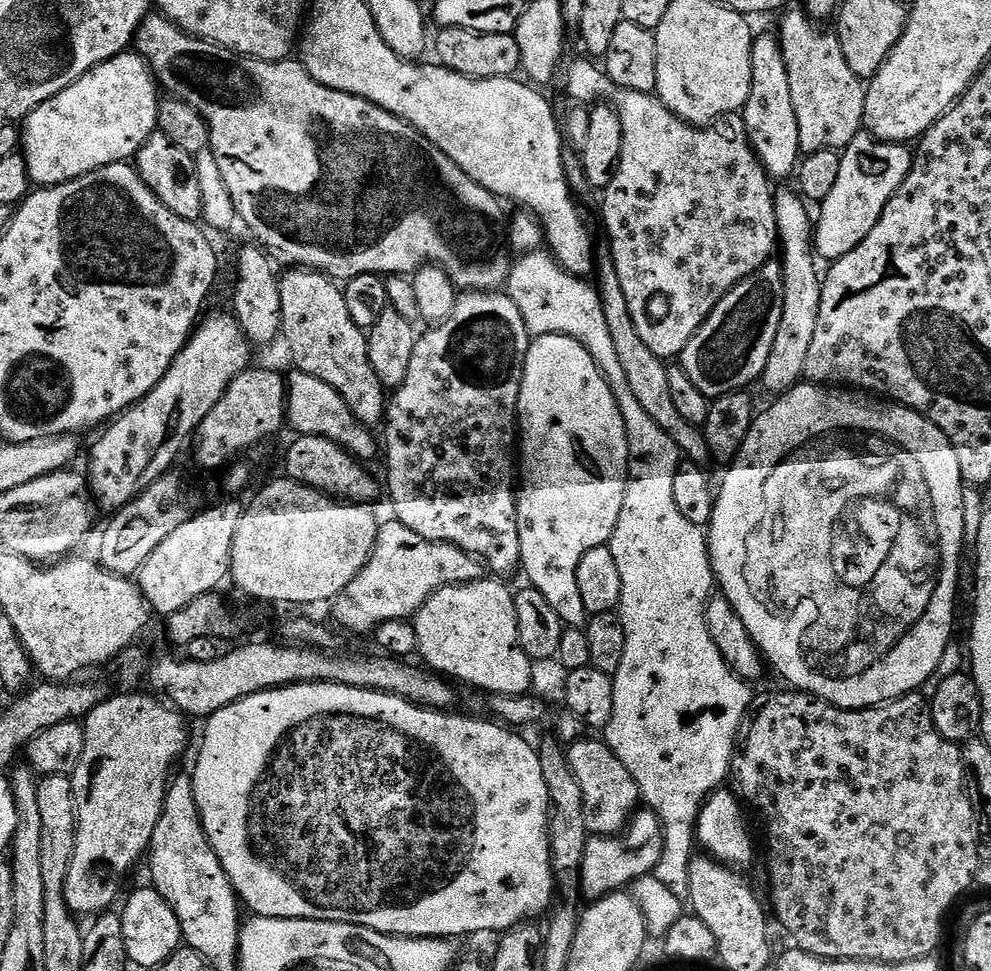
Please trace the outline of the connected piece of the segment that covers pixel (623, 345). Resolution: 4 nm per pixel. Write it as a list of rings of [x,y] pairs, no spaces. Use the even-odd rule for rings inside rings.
[[[607,246],[595,249],[595,276],[594,287],[600,295],[600,302],[606,312],[606,326],[610,326],[610,342],[614,342],[614,354],[618,354],[618,362],[622,365],[623,372],[626,373],[626,382],[630,382],[630,390],[633,392],[634,398],[638,398],[642,410],[646,410],[646,414],[650,414],[650,418],[654,418],[654,422],[658,422],[658,426],[662,426],[662,430],[666,430],[666,434],[670,434],[670,438],[674,438],[680,455],[685,461],[701,466],[707,465],[706,462],[709,463],[710,457],[703,431],[690,426],[690,422],[686,422],[686,418],[682,418],[682,414],[678,414],[674,402],[670,399],[670,386],[666,379],[668,370],[665,361],[656,356],[654,350],[650,350],[650,346],[646,346],[646,342],[642,342],[638,330],[634,330],[634,318],[630,318],[630,310],[626,306],[626,294],[622,294],[622,282],[618,282],[612,249]]]

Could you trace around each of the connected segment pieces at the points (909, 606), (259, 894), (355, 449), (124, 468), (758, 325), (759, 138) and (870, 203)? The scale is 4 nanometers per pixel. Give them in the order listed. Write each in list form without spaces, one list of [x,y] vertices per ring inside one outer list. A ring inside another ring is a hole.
[[[801,382],[797,384],[795,388],[788,389],[788,391],[783,393],[777,400],[780,401],[778,401],[777,404],[770,405],[761,416],[759,413],[759,415],[753,419],[752,428],[748,432],[748,436],[744,440],[743,446],[740,448],[739,456],[731,461],[729,468],[732,469],[725,474],[724,481],[721,482],[720,488],[718,484],[718,491],[714,496],[712,520],[706,525],[706,539],[708,542],[708,560],[712,564],[712,574],[715,583],[718,585],[719,591],[730,602],[730,606],[734,606],[738,618],[742,618],[742,622],[750,634],[752,643],[760,649],[761,653],[766,657],[767,663],[771,665],[771,667],[773,664],[773,666],[776,667],[790,683],[792,683],[789,685],[791,685],[793,689],[806,692],[809,696],[817,696],[818,699],[824,700],[828,704],[832,704],[836,708],[873,708],[879,704],[890,702],[899,696],[905,696],[911,692],[923,689],[923,684],[926,683],[928,679],[931,681],[933,677],[941,671],[939,668],[940,663],[944,660],[944,651],[947,650],[948,643],[952,640],[952,623],[956,620],[956,579],[960,576],[960,551],[963,549],[965,550],[966,548],[964,540],[962,500],[962,492],[966,485],[964,481],[960,479],[958,458],[954,454],[952,443],[946,438],[946,434],[942,434],[942,430],[938,430],[938,426],[934,426],[929,420],[924,416],[919,416],[914,410],[904,407],[903,404],[889,402],[884,398],[877,398],[875,395],[869,394],[863,390],[845,390],[840,386],[821,386],[811,382]],[[788,448],[792,448],[792,452],[782,460],[782,464],[774,464],[774,462],[776,462]],[[770,468],[778,468],[778,470],[772,474],[772,478],[766,478],[766,474],[768,474]],[[816,468],[830,468],[830,476],[834,476],[834,480],[830,478],[830,484],[828,484],[828,480],[826,480],[826,484],[824,484],[824,482],[822,482],[822,484],[814,484],[814,482],[820,482],[820,480],[816,480]],[[782,500],[790,500],[790,502],[794,502],[794,504],[790,504],[790,506],[794,506],[794,510],[792,510],[792,512],[794,512],[794,526],[790,526],[790,528],[792,528],[792,530],[790,530],[790,534],[792,534],[792,536],[790,536],[790,538],[792,538],[792,540],[790,540],[790,542],[792,542],[790,548],[792,548],[792,550],[790,550],[788,554],[778,554],[776,560],[774,560],[774,556],[772,556],[772,562],[770,562],[770,558],[762,558],[762,556],[758,558],[756,552],[752,552],[750,548],[746,550],[746,556],[744,556],[744,548],[742,548],[742,546],[746,544],[746,542],[744,542],[744,540],[746,540],[746,534],[750,532],[750,528],[752,528],[752,526],[756,524],[756,520],[758,520],[758,512],[762,512],[762,518],[764,518],[764,512],[770,512],[770,510],[758,510],[758,502],[766,502],[766,504],[772,502],[772,504],[776,504],[776,502],[782,502]]]
[[[287,684],[287,685],[285,685],[285,687],[284,687],[284,688],[270,688],[270,689],[268,689],[268,690],[266,690],[266,691],[265,691],[265,692],[255,692],[255,693],[254,693],[254,694],[250,694],[250,695],[249,695],[249,696],[247,696],[247,697],[246,697],[246,698],[242,698],[242,699],[241,699],[241,700],[239,700],[239,701],[238,701],[238,702],[234,702],[234,703],[233,703],[233,704],[227,704],[227,705],[226,705],[226,706],[225,706],[225,707],[224,707],[224,708],[223,708],[223,709],[222,709],[222,710],[218,710],[218,711],[217,711],[217,712],[215,712],[215,714],[214,714],[214,715],[213,715],[213,716],[209,716],[209,717],[207,717],[207,720],[206,720],[206,723],[205,723],[205,724],[208,724],[208,725],[206,725],[206,726],[205,726],[205,728],[204,728],[204,741],[202,741],[202,742],[201,742],[201,744],[200,744],[200,753],[198,753],[198,754],[197,754],[197,756],[196,756],[196,769],[194,769],[194,770],[193,770],[193,772],[190,772],[190,779],[191,779],[191,782],[192,782],[192,793],[193,793],[193,794],[194,794],[194,798],[195,798],[195,799],[196,799],[196,805],[197,805],[197,806],[198,806],[198,810],[199,810],[199,811],[200,811],[200,823],[201,823],[201,824],[203,824],[203,826],[204,826],[204,832],[205,832],[205,833],[206,833],[206,835],[207,835],[207,836],[208,836],[208,841],[209,841],[209,842],[210,842],[210,846],[211,846],[211,847],[212,847],[212,849],[213,849],[213,850],[214,850],[214,854],[215,854],[215,855],[216,855],[216,857],[217,857],[217,858],[218,858],[218,859],[220,859],[220,864],[221,864],[221,865],[222,865],[222,867],[223,867],[223,868],[224,868],[224,869],[225,869],[225,870],[226,870],[226,874],[227,874],[227,875],[228,875],[228,881],[230,881],[230,882],[231,882],[231,884],[232,884],[232,889],[233,889],[233,890],[235,890],[235,891],[236,891],[236,895],[237,895],[237,897],[239,897],[239,899],[240,899],[240,900],[241,900],[241,901],[242,901],[242,904],[243,904],[243,907],[244,907],[244,908],[245,908],[245,909],[247,909],[247,907],[248,907],[248,908],[249,908],[249,910],[250,910],[250,911],[249,911],[249,913],[252,913],[252,914],[255,914],[255,915],[257,915],[257,916],[265,916],[265,917],[266,917],[266,918],[282,918],[282,919],[283,919],[283,920],[325,920],[325,921],[326,921],[326,922],[346,922],[346,923],[347,923],[347,924],[357,924],[357,925],[358,925],[358,926],[362,926],[362,927],[363,927],[363,928],[369,928],[369,929],[370,929],[370,930],[374,930],[374,931],[375,931],[375,932],[381,932],[381,933],[382,933],[382,934],[386,934],[386,935],[387,935],[387,936],[410,936],[410,937],[413,937],[413,938],[457,938],[457,937],[456,937],[456,936],[468,936],[468,935],[470,935],[470,934],[471,934],[471,932],[496,932],[496,933],[495,933],[495,934],[503,934],[503,933],[505,933],[505,932],[507,932],[507,931],[508,931],[508,929],[509,929],[509,928],[515,928],[515,927],[516,927],[516,925],[517,925],[517,924],[519,924],[519,923],[521,923],[521,922],[524,922],[524,921],[527,921],[527,920],[528,920],[528,919],[529,919],[529,918],[536,918],[536,917],[532,917],[532,916],[536,916],[536,915],[538,915],[538,914],[539,914],[539,912],[541,912],[541,914],[544,914],[544,913],[547,913],[547,912],[548,912],[548,911],[549,911],[549,908],[550,908],[550,903],[549,903],[549,904],[548,904],[548,891],[549,891],[549,892],[550,892],[550,893],[551,893],[551,892],[552,892],[552,891],[553,891],[553,888],[554,888],[554,881],[553,881],[553,878],[552,878],[552,867],[551,867],[551,866],[550,866],[550,860],[549,860],[549,858],[548,858],[548,817],[549,817],[549,815],[550,815],[550,805],[549,805],[549,802],[548,802],[548,791],[547,791],[547,790],[546,790],[546,778],[542,778],[542,762],[541,762],[541,761],[540,761],[540,754],[539,754],[539,751],[537,751],[537,749],[536,749],[536,748],[535,748],[535,747],[533,747],[533,745],[532,745],[532,748],[531,748],[531,746],[530,746],[530,745],[528,745],[528,744],[527,744],[527,742],[526,742],[526,741],[524,741],[524,740],[523,740],[523,738],[522,738],[522,737],[520,737],[520,736],[523,736],[523,735],[521,735],[521,733],[520,733],[520,732],[519,732],[519,731],[516,731],[516,730],[512,730],[512,731],[509,731],[509,729],[508,729],[508,728],[507,728],[507,727],[505,727],[505,725],[504,725],[504,724],[503,724],[503,723],[500,723],[500,722],[493,722],[493,721],[492,721],[492,720],[491,720],[491,719],[488,719],[488,720],[489,720],[489,721],[488,721],[488,720],[475,720],[475,718],[474,718],[474,717],[472,717],[472,716],[451,716],[451,715],[452,715],[452,714],[453,714],[453,713],[452,713],[452,712],[451,712],[451,711],[448,711],[448,710],[437,710],[437,709],[435,709],[435,708],[421,708],[421,707],[420,707],[420,705],[418,705],[418,704],[412,704],[412,703],[410,703],[410,701],[408,701],[408,700],[404,700],[404,699],[402,699],[402,698],[401,698],[401,696],[392,696],[392,695],[390,695],[390,694],[389,694],[389,693],[388,693],[388,692],[375,692],[375,691],[374,691],[374,690],[366,690],[366,689],[365,689],[365,688],[351,688],[351,687],[350,687],[350,686],[346,686],[346,685],[345,685],[345,684]]]
[[[292,370],[292,373],[289,371],[286,376],[286,424],[290,429],[293,428],[293,433],[299,434],[301,436],[321,436],[322,438],[326,438],[330,442],[334,442],[338,446],[342,446],[351,456],[356,457],[357,460],[361,462],[369,462],[368,460],[372,460],[376,456],[378,456],[378,440],[372,437],[373,429],[369,427],[367,424],[363,424],[362,422],[358,422],[358,418],[354,418],[354,414],[350,410],[350,406],[346,406],[346,402],[342,398],[342,394],[338,394],[338,390],[334,390],[334,386],[326,386],[326,382],[322,382],[318,378],[314,378],[310,374],[306,374],[305,372],[301,372],[299,370]]]
[[[212,312],[207,316],[208,313],[199,321],[158,386],[137,404],[124,409],[97,438],[88,456],[86,479],[93,501],[99,507],[101,504],[108,514],[125,508],[157,477],[171,469],[168,467],[179,454],[180,447],[187,440],[189,443],[202,418],[210,414],[232,379],[249,367],[250,343],[235,316],[228,312]]]
[[[776,262],[763,264],[756,272],[739,280],[714,306],[714,310],[702,322],[702,326],[686,342],[678,363],[690,374],[690,382],[709,398],[725,396],[727,392],[747,389],[751,380],[759,381],[764,375],[766,358],[770,358],[770,346],[774,346],[774,334],[778,334],[778,322],[782,318],[782,274]]]
[[[764,32],[755,37],[750,50],[750,98],[742,109],[744,130],[752,141],[752,149],[760,159],[760,165],[773,181],[779,182],[793,175],[802,153],[798,142],[798,118],[794,115],[794,102],[790,102],[790,78],[786,75],[786,64],[782,54],[779,35]]]
[[[867,134],[856,136],[842,150],[838,182],[834,182],[834,190],[819,205],[820,217],[817,215],[814,220],[814,252],[821,261],[842,259],[868,237],[882,210],[912,169],[913,155],[908,144],[873,140]]]

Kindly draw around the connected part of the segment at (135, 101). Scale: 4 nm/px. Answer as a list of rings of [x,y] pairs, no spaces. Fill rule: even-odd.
[[[125,50],[112,60],[92,68],[83,78],[74,81],[54,98],[42,102],[24,117],[22,155],[29,181],[36,186],[51,186],[73,180],[107,164],[131,161],[146,138],[150,138],[150,134],[157,131],[156,118],[161,99],[156,77],[140,53],[135,50]]]

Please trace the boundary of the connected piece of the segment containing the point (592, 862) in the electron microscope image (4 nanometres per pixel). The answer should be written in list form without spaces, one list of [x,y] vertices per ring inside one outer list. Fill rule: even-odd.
[[[629,823],[625,831],[613,837],[589,837],[580,872],[581,887],[585,893],[589,892],[589,897],[599,898],[627,889],[633,880],[649,875],[655,869],[660,857],[657,833],[654,828],[652,833],[648,824],[636,823]]]

